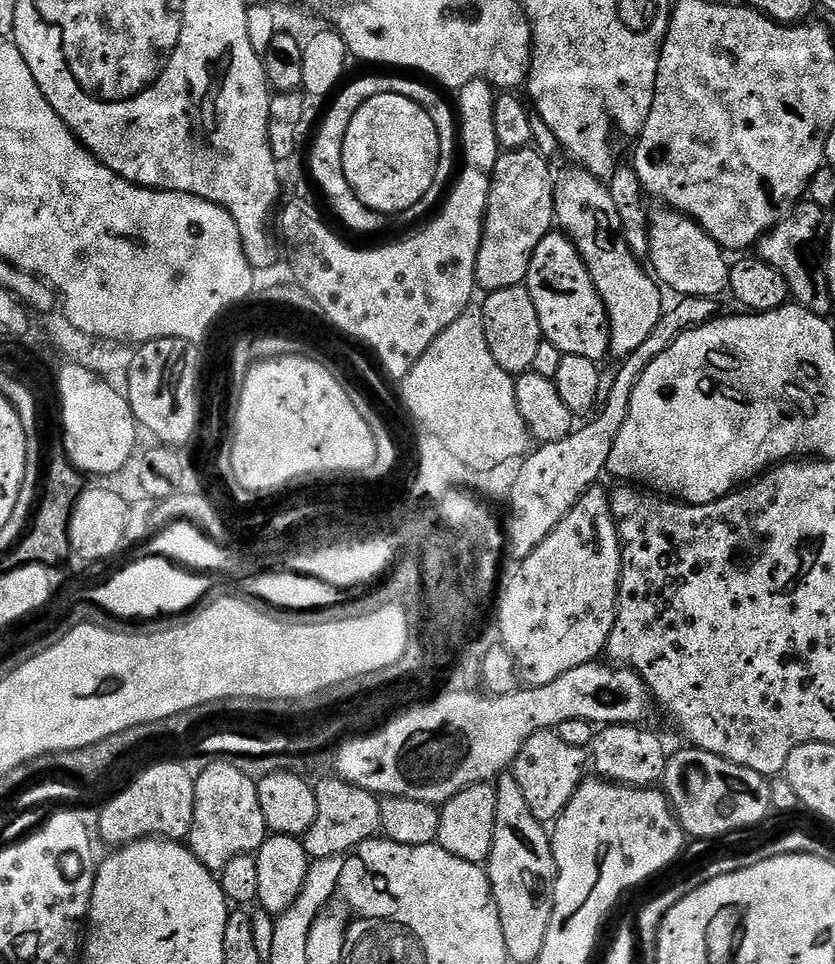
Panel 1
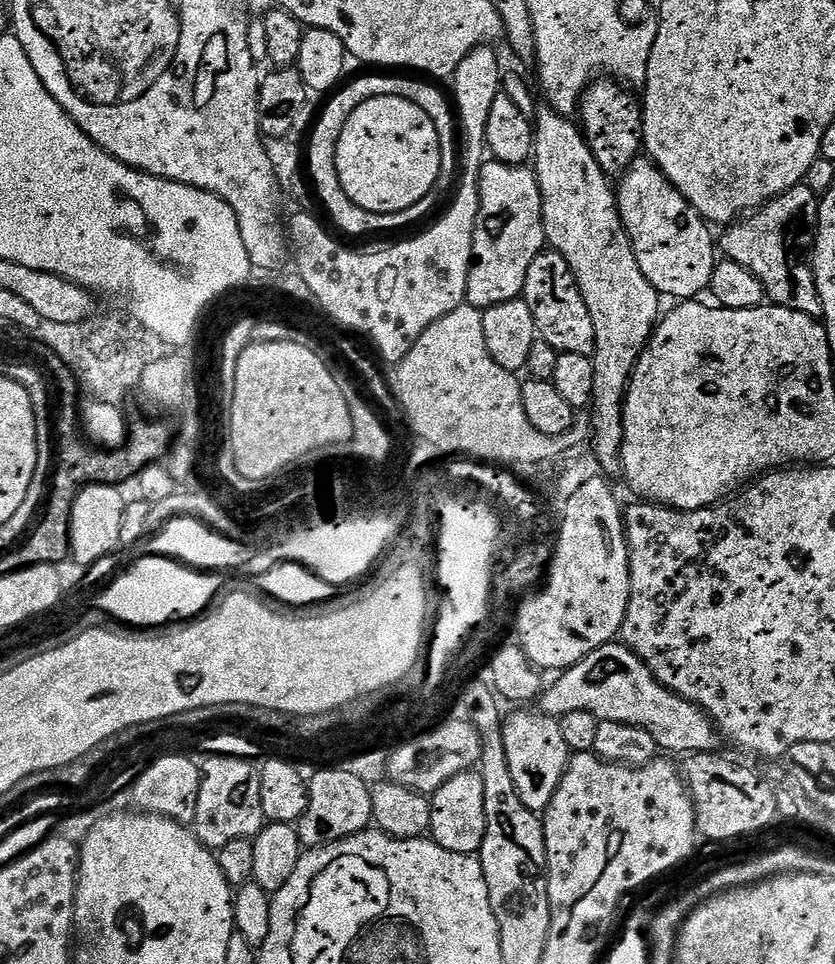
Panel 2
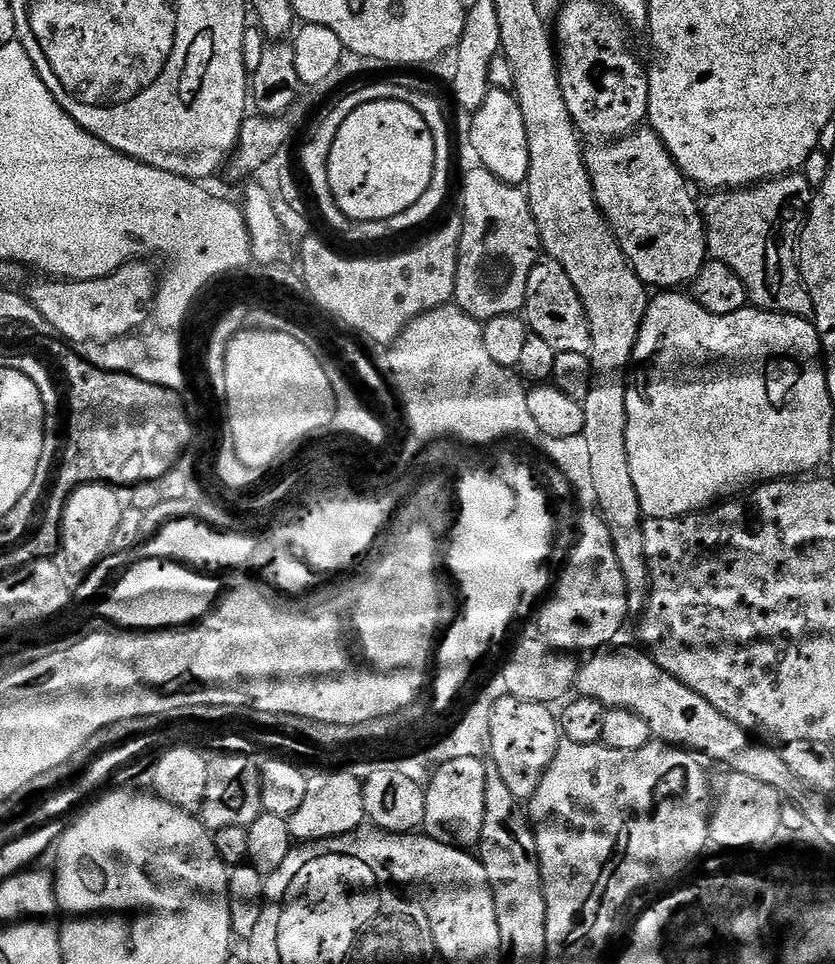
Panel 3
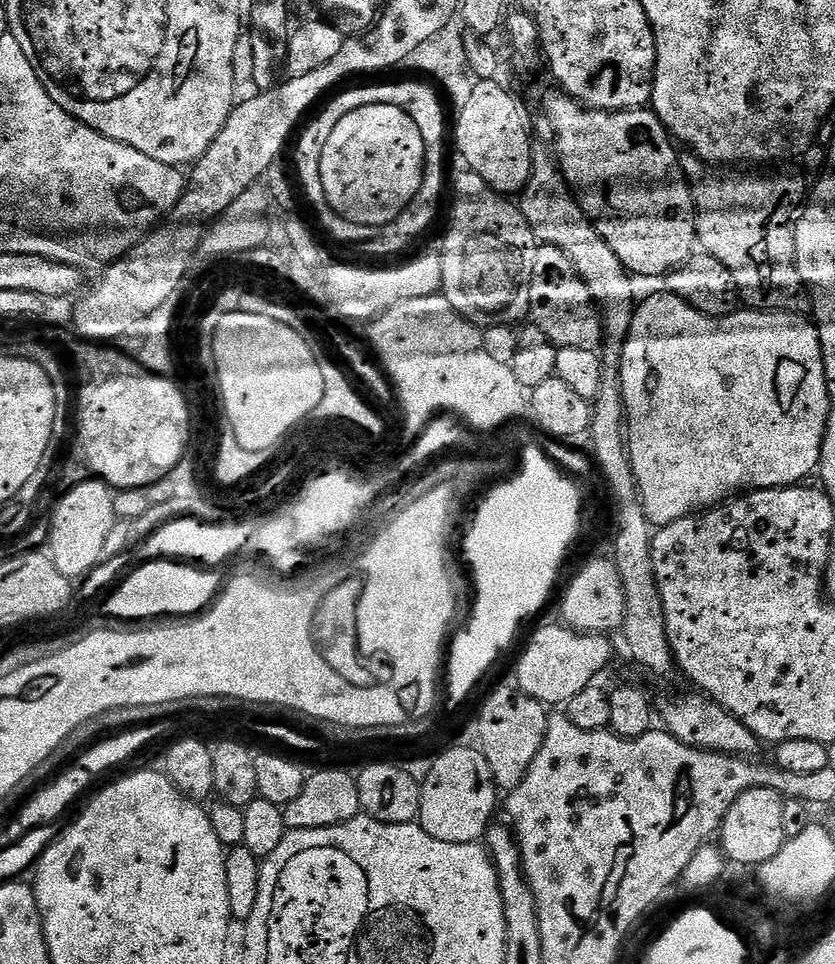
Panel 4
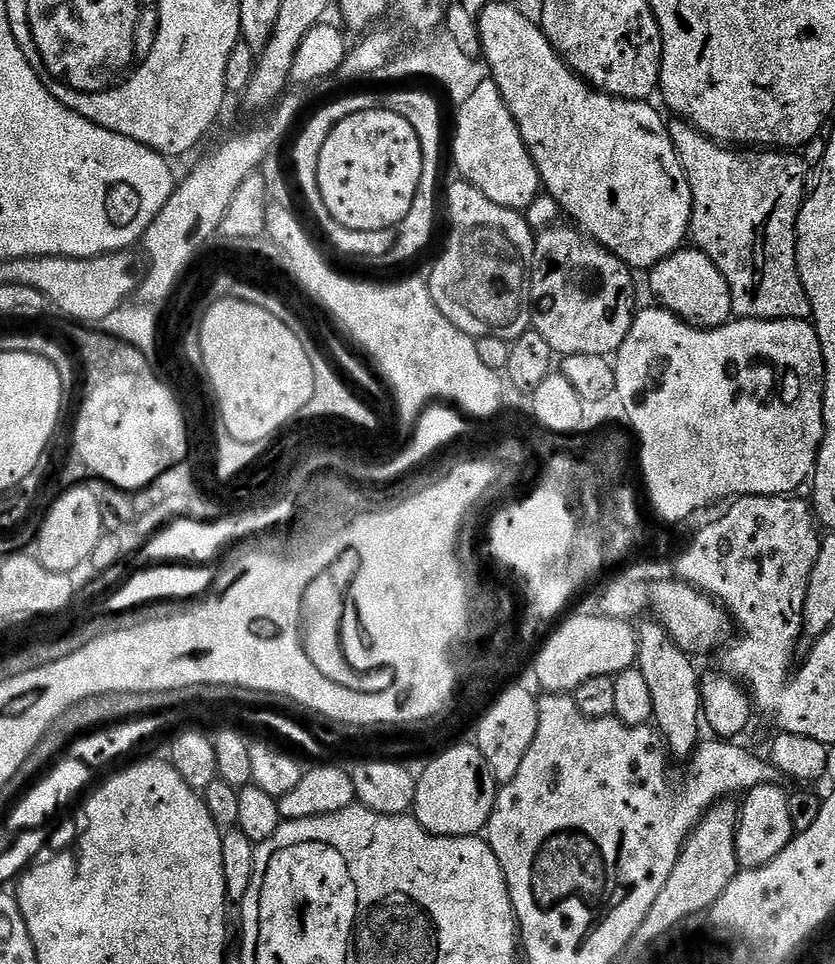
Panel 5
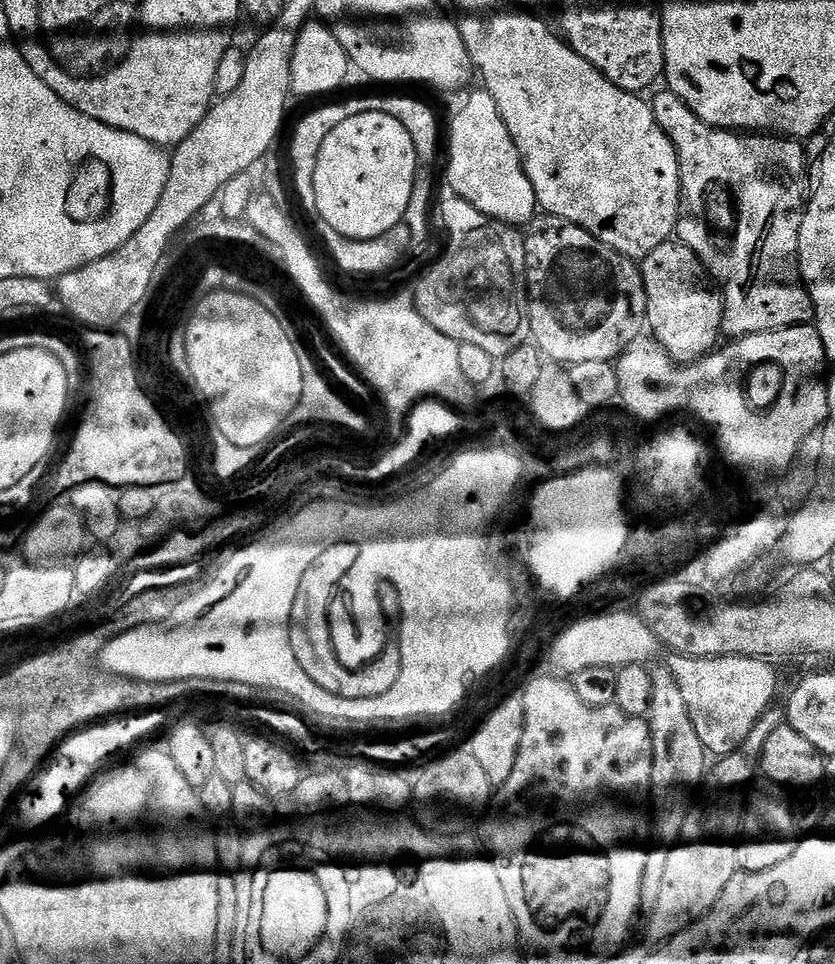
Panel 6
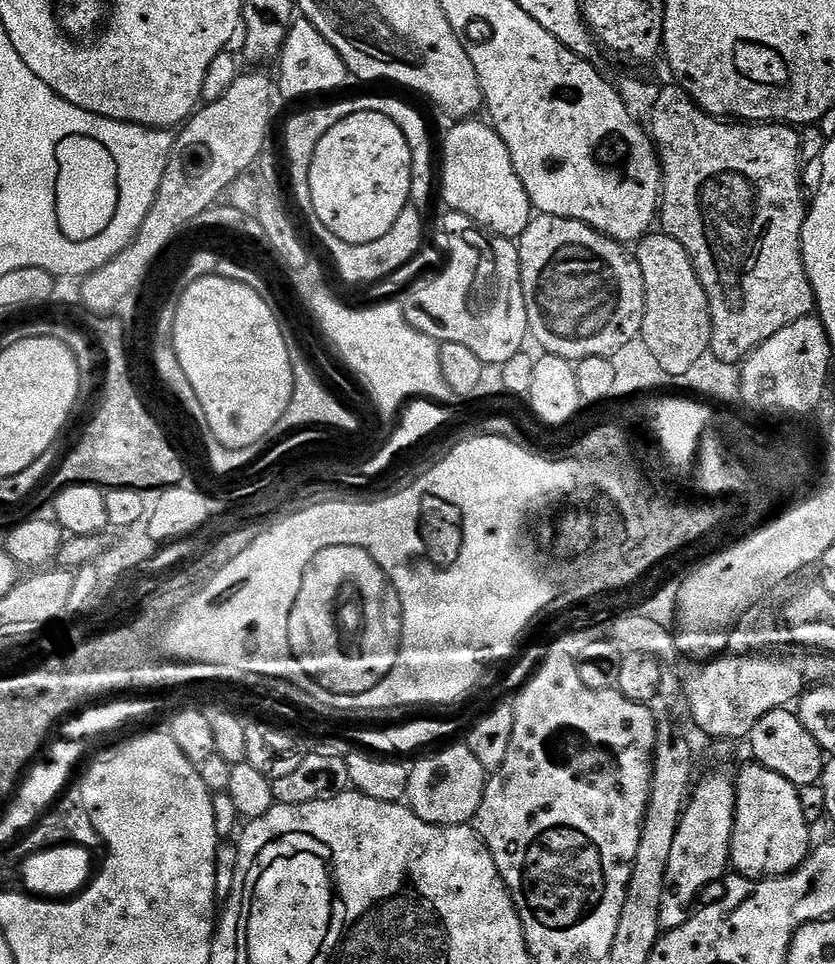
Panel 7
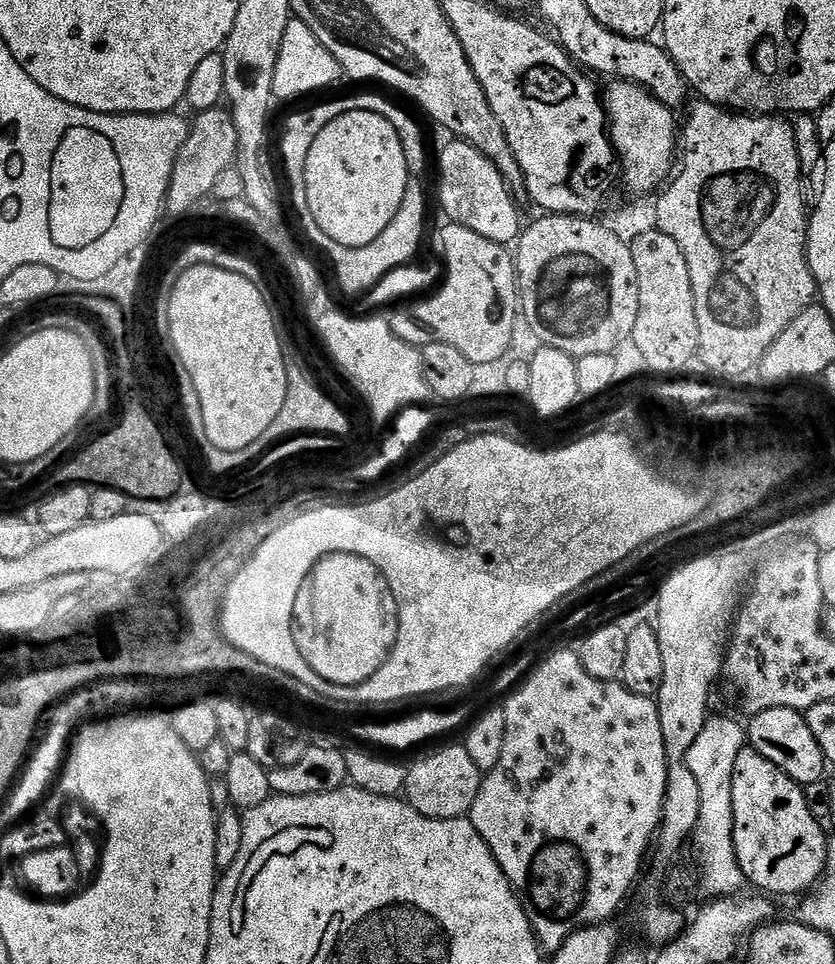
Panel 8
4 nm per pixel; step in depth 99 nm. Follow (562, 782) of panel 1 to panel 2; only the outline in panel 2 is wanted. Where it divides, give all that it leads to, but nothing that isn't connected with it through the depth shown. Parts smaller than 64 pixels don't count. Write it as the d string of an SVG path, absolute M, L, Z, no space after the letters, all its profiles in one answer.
M516 710L513 716L503 717L506 762L526 810L542 814L550 806L550 798L554 798L554 790L558 790L558 782L562 782L562 774L568 769L570 753L557 717L545 716L539 710L524 711L528 710Z

